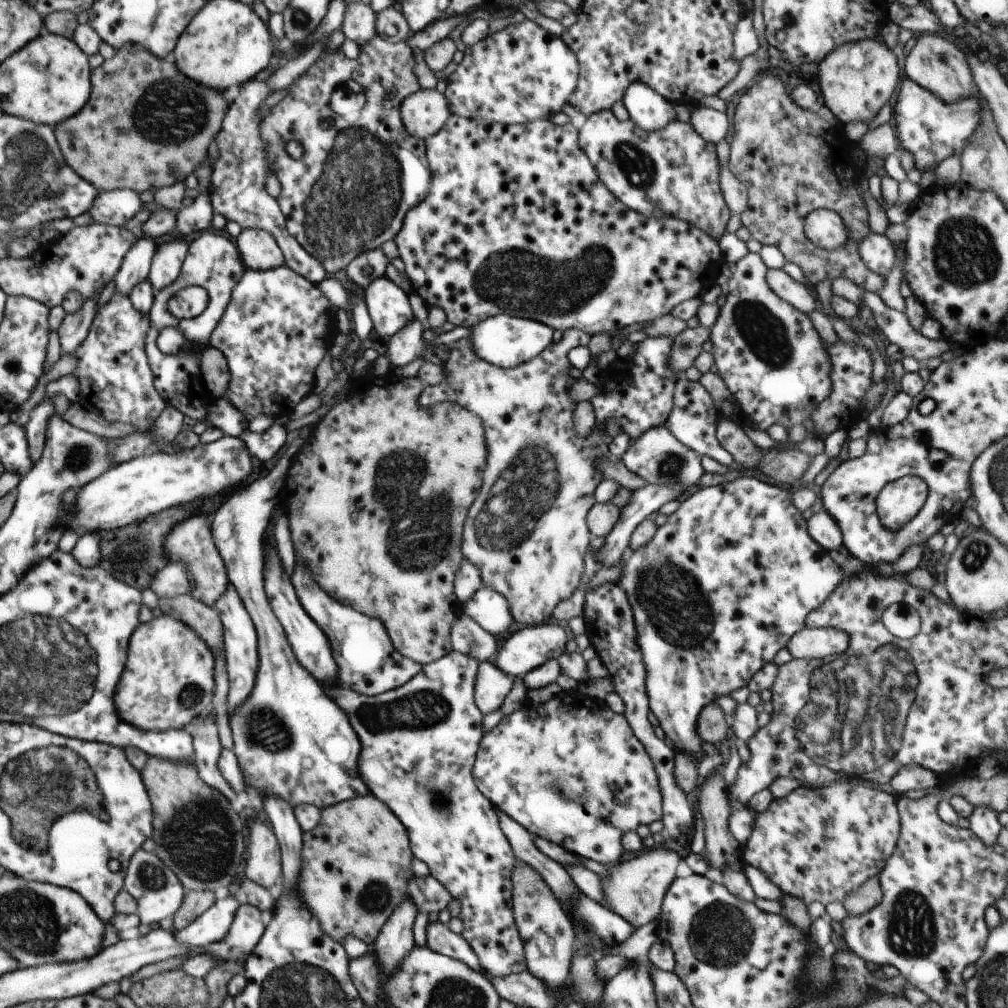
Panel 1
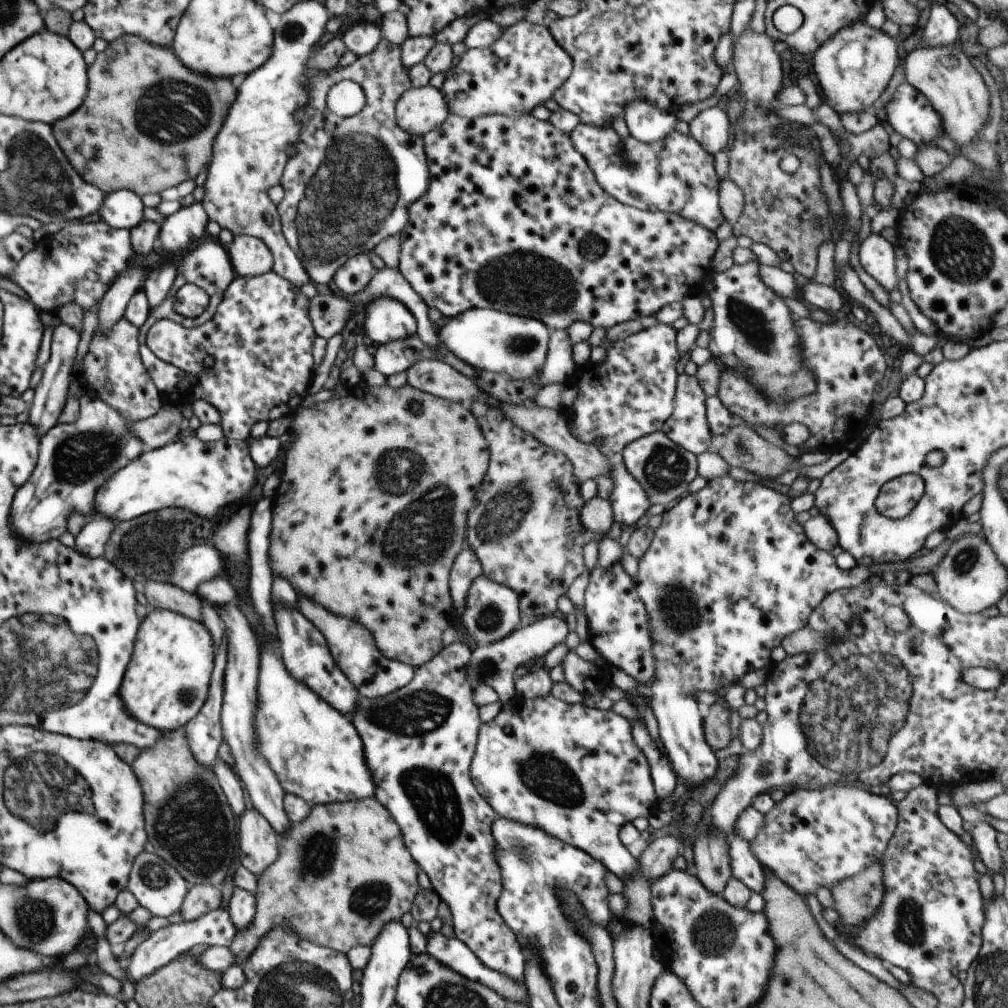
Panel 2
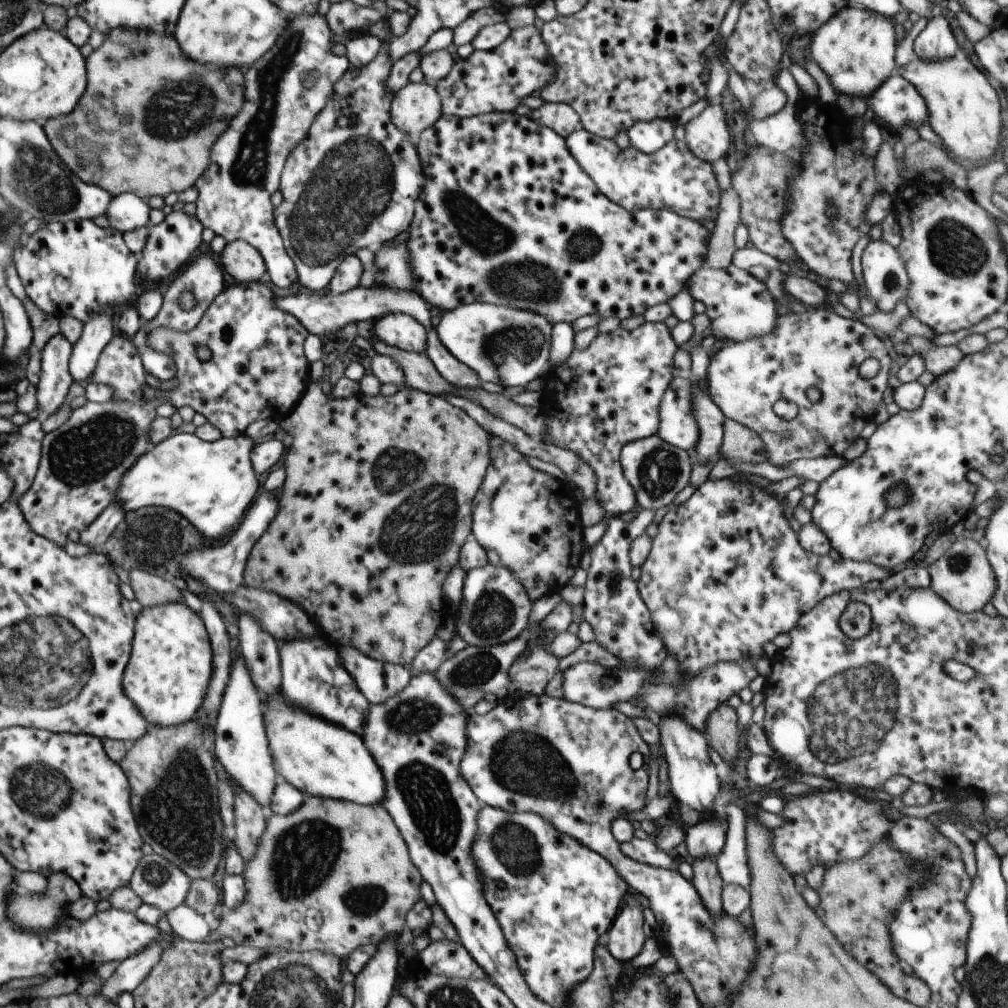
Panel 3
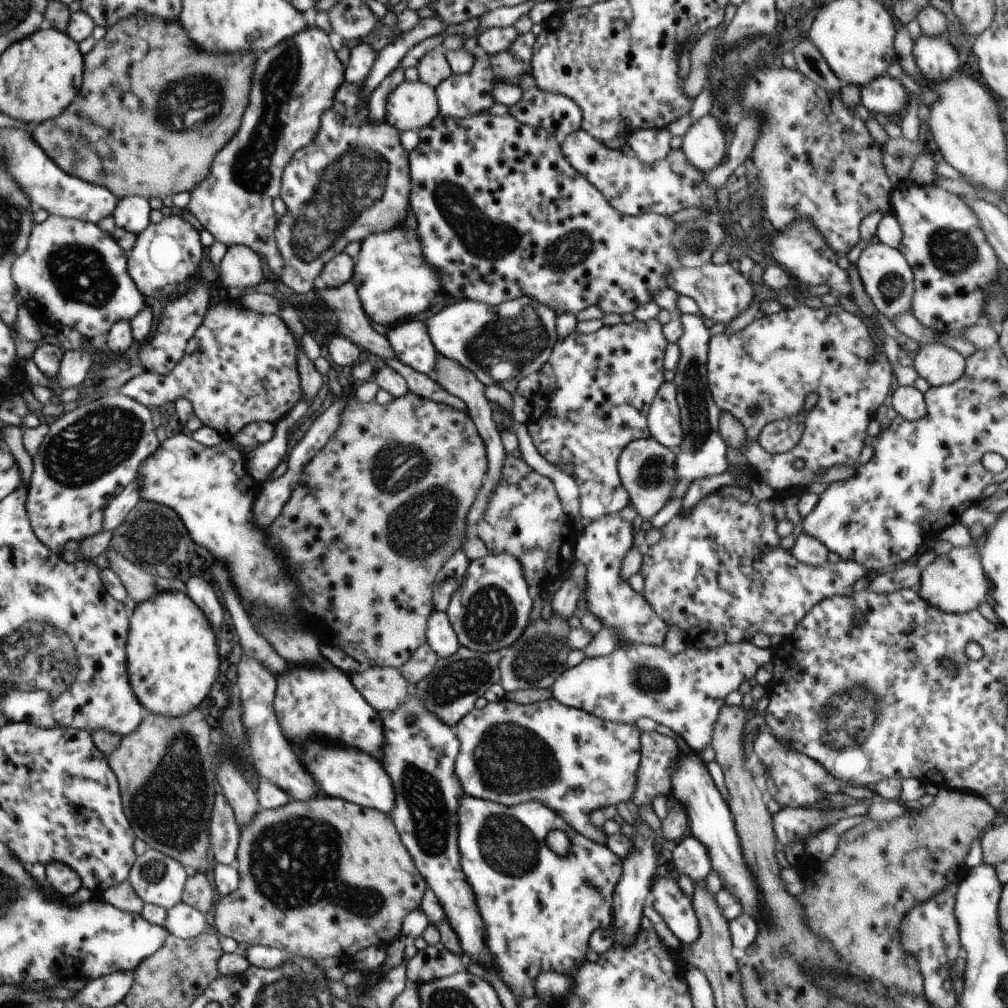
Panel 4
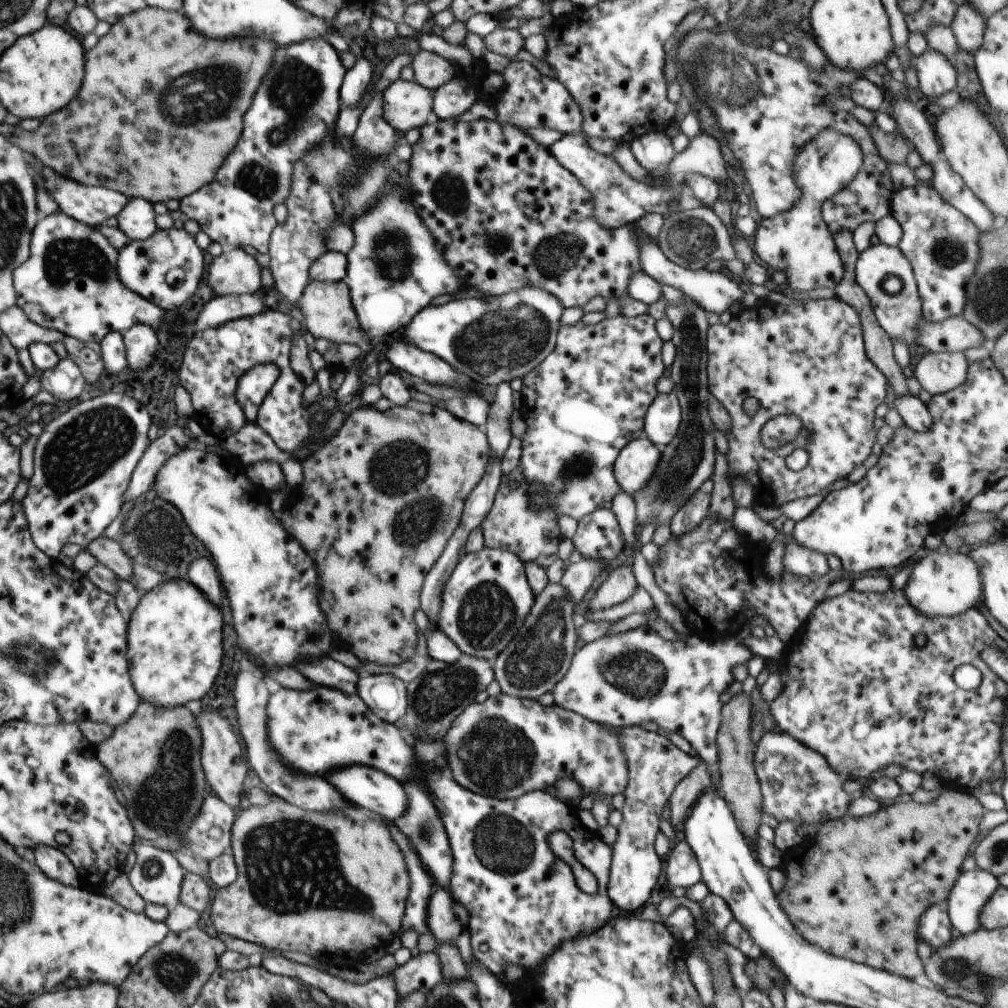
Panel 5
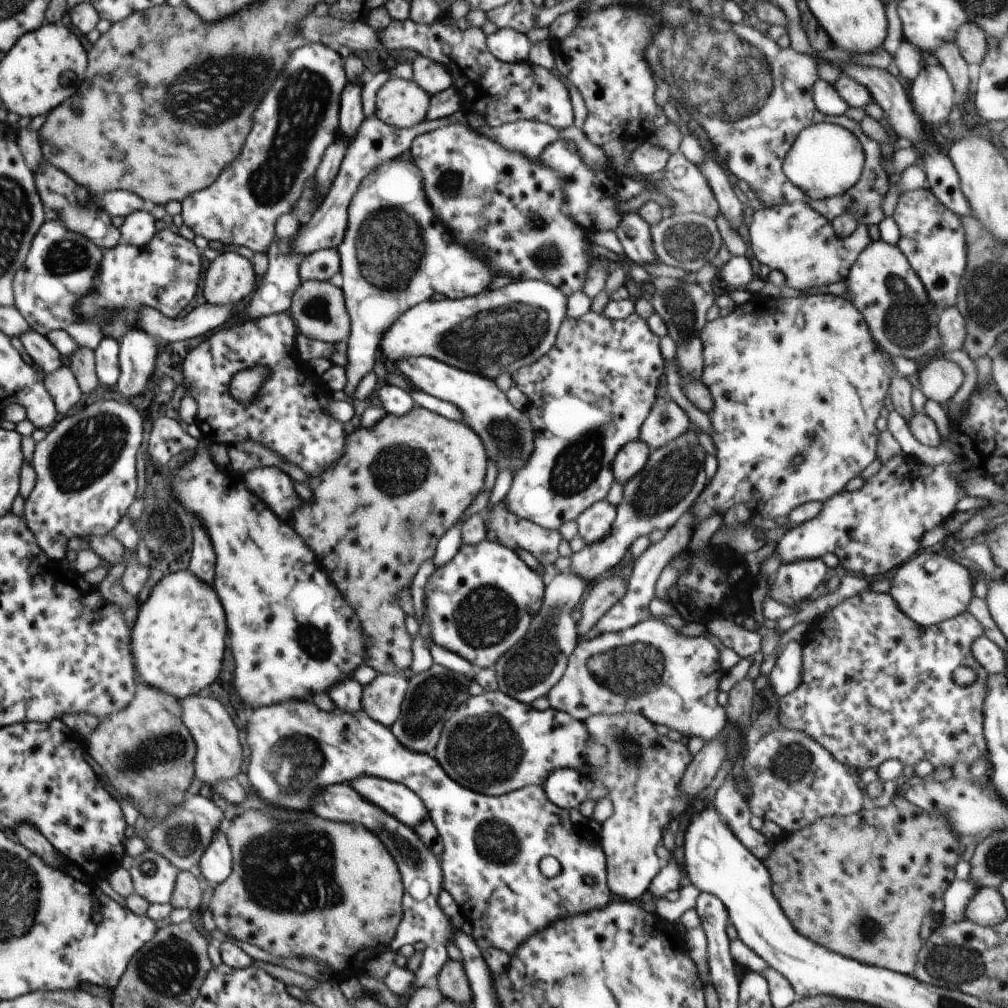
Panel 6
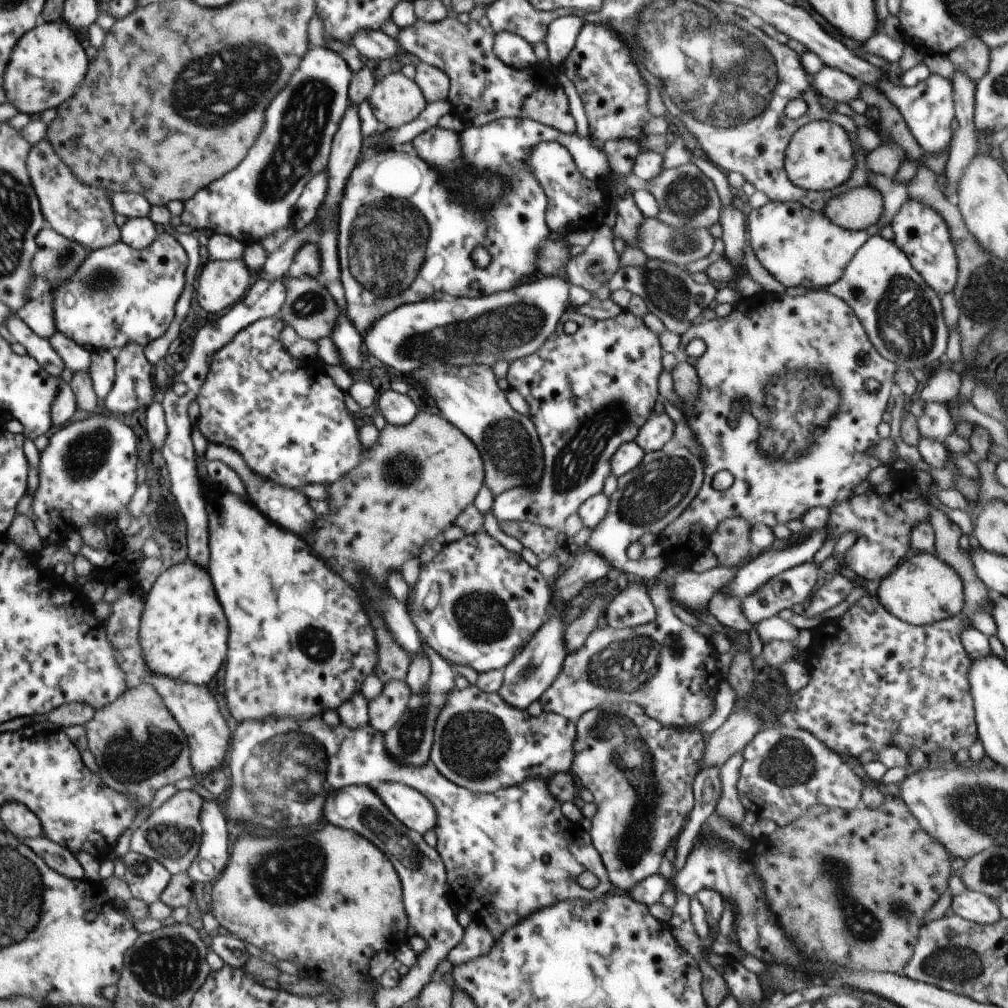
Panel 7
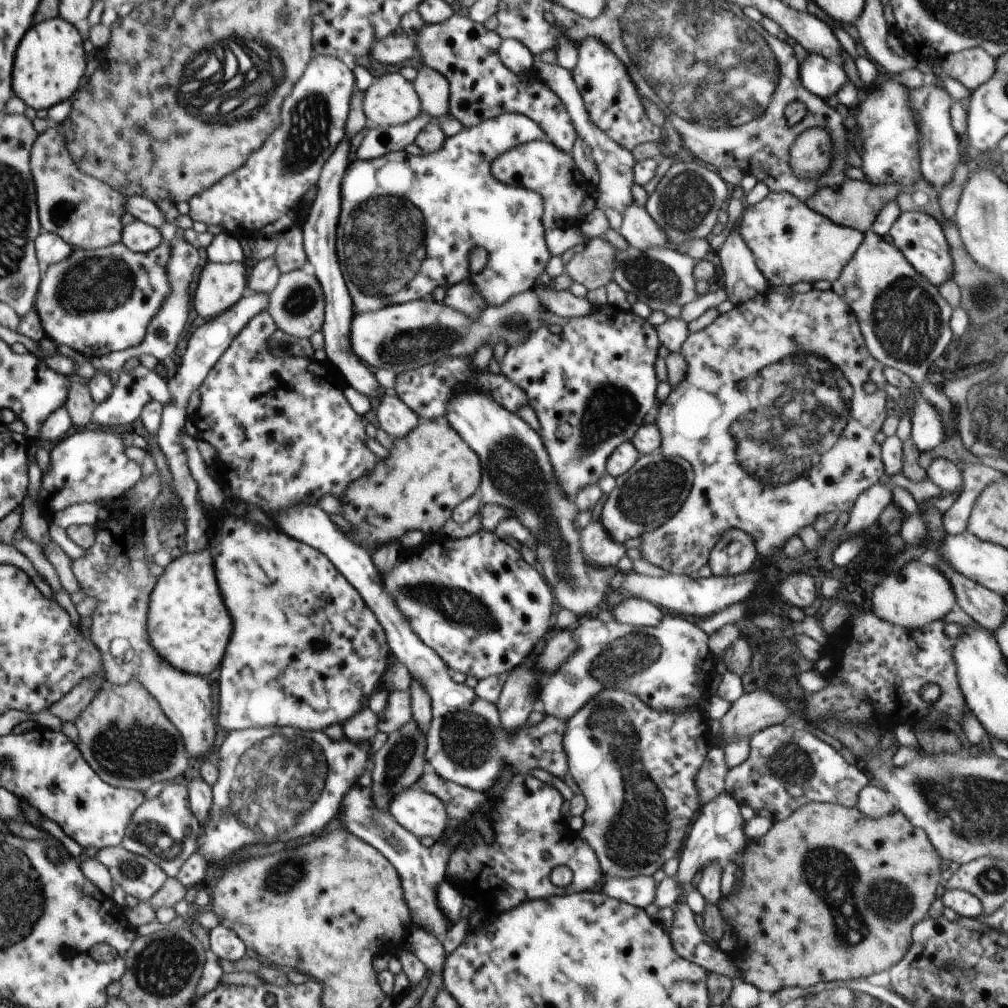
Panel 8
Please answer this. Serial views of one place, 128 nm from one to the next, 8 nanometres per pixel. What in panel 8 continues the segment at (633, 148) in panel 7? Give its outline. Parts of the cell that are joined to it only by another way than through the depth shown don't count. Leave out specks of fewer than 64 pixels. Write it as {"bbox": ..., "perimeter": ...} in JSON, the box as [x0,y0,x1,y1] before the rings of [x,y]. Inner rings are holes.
{"bbox":[533,56,636,215],"perimeter":[[[539,56],[536,57],[533,64],[533,73],[537,74],[538,78],[544,81],[562,99],[572,119],[574,128],[577,130],[577,134],[583,138],[583,142],[586,142],[592,148],[592,158],[599,172],[599,182],[595,186],[599,194],[596,208],[603,211],[612,208],[612,210],[618,210],[623,215],[625,210],[635,202],[631,188],[635,185],[633,168],[636,160],[632,151],[621,147],[590,120],[580,91],[577,89],[576,83],[568,69],[562,68],[558,64],[545,63],[541,61]]]}

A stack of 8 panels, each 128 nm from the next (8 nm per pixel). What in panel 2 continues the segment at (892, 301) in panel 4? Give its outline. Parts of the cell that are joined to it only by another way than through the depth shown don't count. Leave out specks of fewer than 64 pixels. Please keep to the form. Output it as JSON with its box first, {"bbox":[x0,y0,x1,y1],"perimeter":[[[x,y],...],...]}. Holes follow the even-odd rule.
{"bbox":[859,233,897,292],"perimeter":[[[871,233],[860,244],[859,261],[862,268],[890,292],[897,288],[896,254],[894,245],[880,234]]]}

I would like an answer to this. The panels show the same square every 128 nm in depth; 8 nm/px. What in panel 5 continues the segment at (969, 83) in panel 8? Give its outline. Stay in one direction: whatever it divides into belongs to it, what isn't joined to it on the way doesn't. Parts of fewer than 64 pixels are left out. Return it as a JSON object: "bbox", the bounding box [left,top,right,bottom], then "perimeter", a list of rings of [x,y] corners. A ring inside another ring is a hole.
{"bbox":[951,3,987,54],"perimeter":[[[962,3],[951,22],[951,29],[956,36],[959,48],[974,54],[982,44],[987,20],[968,3]]]}

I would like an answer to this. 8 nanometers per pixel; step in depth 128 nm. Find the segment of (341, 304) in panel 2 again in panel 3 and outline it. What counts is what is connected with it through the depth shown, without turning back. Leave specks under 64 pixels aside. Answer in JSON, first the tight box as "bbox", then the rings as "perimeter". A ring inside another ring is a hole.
{"bbox":[275,283,480,389],"perimeter":[[[374,283],[370,287],[358,285],[348,292],[332,295],[330,292],[314,292],[303,290],[296,295],[288,297],[275,296],[275,303],[298,320],[308,329],[309,334],[318,336],[330,336],[336,334],[346,326],[364,322],[364,320],[375,320],[388,313],[406,313],[415,318],[427,332],[425,352],[432,361],[438,373],[455,387],[465,389],[479,389],[480,378],[466,364],[460,362],[442,343],[437,335],[437,330],[432,326],[432,314],[434,310],[416,291],[401,291],[392,287],[385,287],[382,283]]]}

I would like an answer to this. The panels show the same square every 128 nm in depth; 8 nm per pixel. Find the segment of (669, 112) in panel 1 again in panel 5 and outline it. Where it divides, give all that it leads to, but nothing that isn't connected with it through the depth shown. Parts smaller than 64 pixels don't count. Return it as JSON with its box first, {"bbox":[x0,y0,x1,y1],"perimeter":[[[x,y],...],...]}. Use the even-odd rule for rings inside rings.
{"bbox":[629,132,677,172],"perimeter":[[[666,132],[640,135],[629,140],[629,145],[636,160],[649,172],[667,167],[677,153]]]}

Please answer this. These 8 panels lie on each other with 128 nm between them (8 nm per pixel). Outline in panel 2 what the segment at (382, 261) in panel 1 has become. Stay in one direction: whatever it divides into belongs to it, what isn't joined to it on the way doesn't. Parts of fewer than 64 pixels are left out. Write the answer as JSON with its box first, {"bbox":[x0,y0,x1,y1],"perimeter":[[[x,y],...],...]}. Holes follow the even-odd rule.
{"bbox":[333,253,377,295],"perimeter":[[[368,253],[354,255],[333,276],[335,287],[340,288],[345,295],[361,293],[377,271]]]}

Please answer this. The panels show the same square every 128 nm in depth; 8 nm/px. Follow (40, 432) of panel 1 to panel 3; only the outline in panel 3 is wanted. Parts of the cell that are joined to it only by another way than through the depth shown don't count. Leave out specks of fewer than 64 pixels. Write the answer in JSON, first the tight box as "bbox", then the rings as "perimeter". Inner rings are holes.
{"bbox":[36,332,75,416],"perimeter":[[[60,332],[44,345],[42,351],[41,374],[36,386],[37,406],[48,416],[60,412],[65,398],[75,381],[69,371],[69,360],[73,344]]]}

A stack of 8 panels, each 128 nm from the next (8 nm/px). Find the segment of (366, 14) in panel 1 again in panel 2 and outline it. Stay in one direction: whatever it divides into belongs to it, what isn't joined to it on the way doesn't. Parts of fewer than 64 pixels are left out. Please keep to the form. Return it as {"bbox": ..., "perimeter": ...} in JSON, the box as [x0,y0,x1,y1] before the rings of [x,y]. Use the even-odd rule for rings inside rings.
{"bbox":[342,16,383,57],"perimeter":[[[363,16],[344,32],[342,42],[347,49],[361,57],[372,52],[382,39],[383,34],[380,28]]]}

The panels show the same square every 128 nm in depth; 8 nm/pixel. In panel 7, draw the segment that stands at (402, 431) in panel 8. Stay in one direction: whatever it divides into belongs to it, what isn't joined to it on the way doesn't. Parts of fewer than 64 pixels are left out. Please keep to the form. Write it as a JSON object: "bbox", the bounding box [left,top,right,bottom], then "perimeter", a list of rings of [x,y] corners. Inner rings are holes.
{"bbox":[378,389,421,426],"perimeter":[[[389,389],[380,395],[378,408],[386,421],[394,426],[408,424],[420,410],[421,404],[414,394],[402,394]]]}

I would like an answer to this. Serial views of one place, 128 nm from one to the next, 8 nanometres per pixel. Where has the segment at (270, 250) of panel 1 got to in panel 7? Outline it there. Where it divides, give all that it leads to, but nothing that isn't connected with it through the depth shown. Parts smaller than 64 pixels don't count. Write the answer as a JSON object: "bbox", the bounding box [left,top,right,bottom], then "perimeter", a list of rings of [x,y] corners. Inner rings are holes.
{"bbox":[197,258,250,314],"perimeter":[[[243,258],[209,260],[202,267],[197,300],[208,314],[218,314],[244,298],[250,286],[250,272]]]}

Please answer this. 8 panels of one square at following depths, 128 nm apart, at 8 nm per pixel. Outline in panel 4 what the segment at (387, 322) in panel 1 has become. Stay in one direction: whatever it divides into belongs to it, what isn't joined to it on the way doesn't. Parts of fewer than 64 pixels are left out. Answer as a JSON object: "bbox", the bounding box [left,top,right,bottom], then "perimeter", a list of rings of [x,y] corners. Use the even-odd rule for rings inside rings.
{"bbox":[385,317,438,376],"perimeter":[[[424,317],[406,319],[387,329],[385,335],[398,360],[415,371],[432,376],[438,352],[430,340]]]}

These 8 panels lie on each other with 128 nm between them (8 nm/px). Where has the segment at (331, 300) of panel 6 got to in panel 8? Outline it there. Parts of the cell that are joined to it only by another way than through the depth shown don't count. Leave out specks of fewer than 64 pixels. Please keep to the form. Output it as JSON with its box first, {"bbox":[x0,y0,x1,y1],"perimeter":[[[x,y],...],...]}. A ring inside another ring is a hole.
{"bbox":[267,268,325,339],"perimeter":[[[310,268],[282,273],[276,288],[269,294],[267,311],[277,328],[282,329],[287,335],[309,339],[315,332],[320,332],[325,321],[325,296],[319,280]]]}

